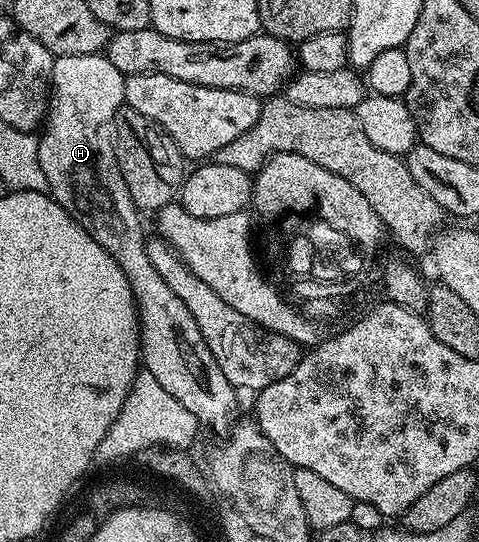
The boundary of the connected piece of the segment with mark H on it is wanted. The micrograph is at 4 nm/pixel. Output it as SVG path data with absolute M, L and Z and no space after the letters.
M102 53L55 58L51 69L49 109L45 125L38 135L41 168L45 172L47 189L55 202L73 214L75 221L87 229L89 236L93 236L93 240L97 240L97 244L101 244L101 248L105 248L113 256L113 260L117 260L121 272L125 272L139 313L139 353L142 369L150 372L156 378L157 384L165 388L165 392L181 400L181 404L185 404L185 408L189 408L189 412L193 412L193 416L199 419L202 427L209 426L221 436L236 421L236 387L231 386L229 380L225 380L225 372L217 368L217 360L213 360L213 352L209 352L205 336L201 336L201 328L197 328L197 320L193 320L189 308L185 308L184 302L172 292L169 284L165 284L165 280L157 276L157 268L149 264L145 233L143 234L143 226L139 223L141 212L133 204L133 196L129 196L129 188L125 188L125 180L117 164L113 127L115 114L125 102L124 81L125 76L117 72L117 68L113 68L113 64L109 64L109 60Z

